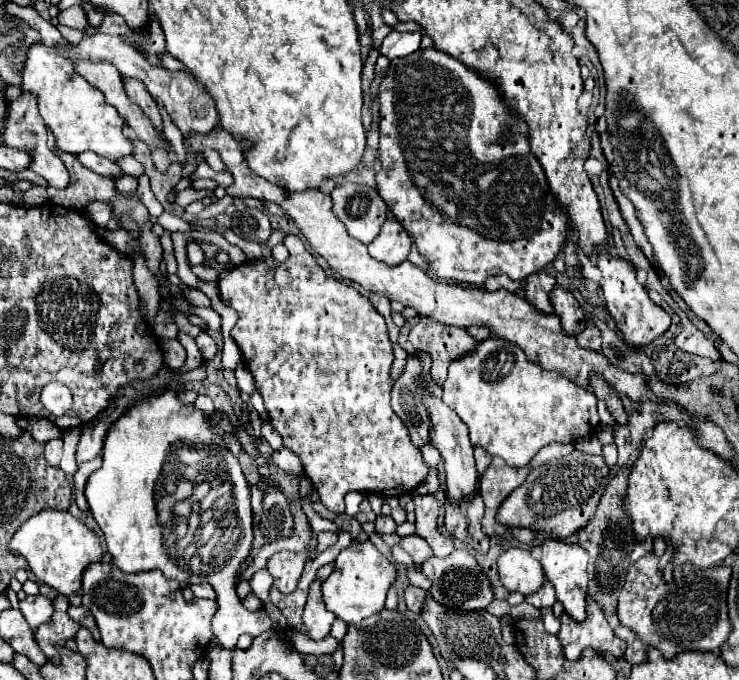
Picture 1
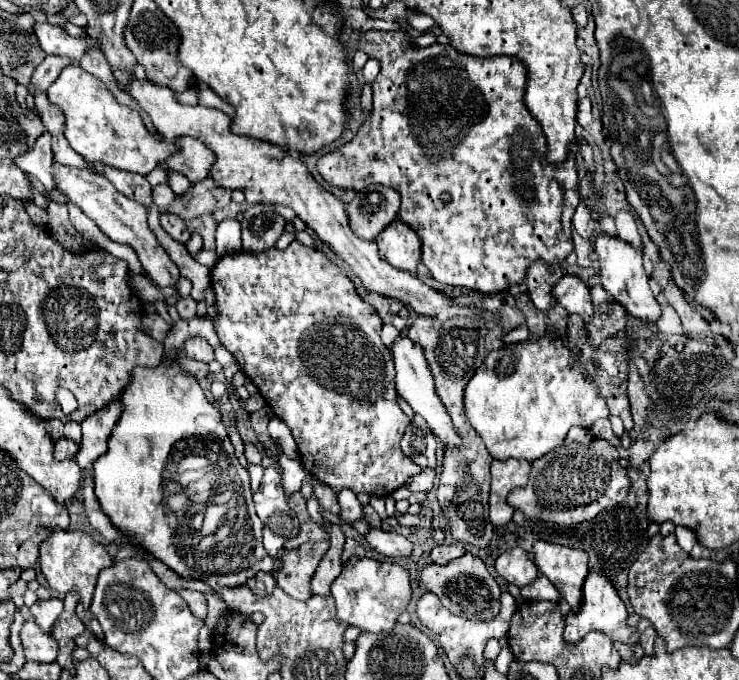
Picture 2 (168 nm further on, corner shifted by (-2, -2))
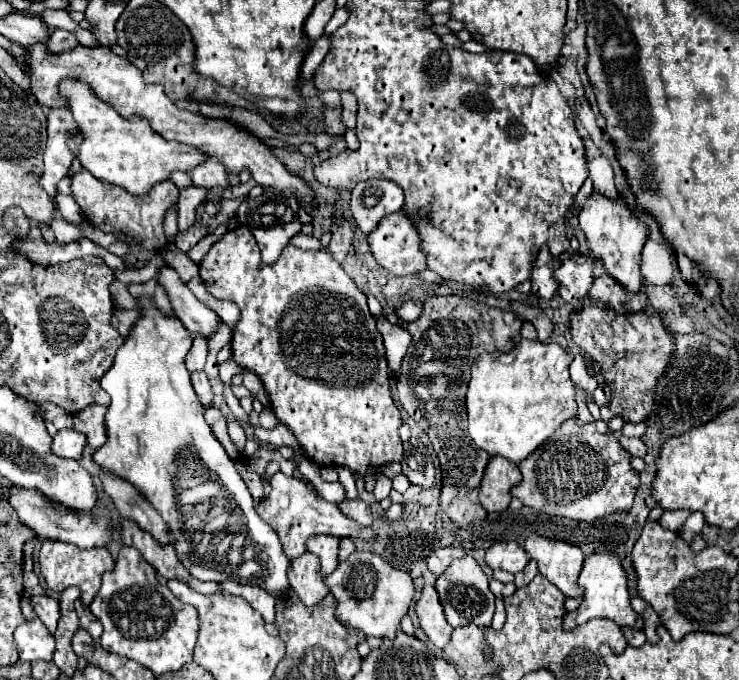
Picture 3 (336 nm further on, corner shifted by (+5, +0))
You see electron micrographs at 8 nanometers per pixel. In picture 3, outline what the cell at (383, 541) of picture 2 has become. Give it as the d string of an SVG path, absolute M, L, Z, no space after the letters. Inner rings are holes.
M282 471L272 475L272 489L262 505L262 519L278 533L284 555L288 559L296 559L306 551L306 539L310 535L336 535L336 537L352 537L352 539L364 539L364 541L376 541L376 535L372 527L362 527L360 523L344 517L334 503L324 501L322 497L316 499L312 491L306 487L304 481L286 477Z

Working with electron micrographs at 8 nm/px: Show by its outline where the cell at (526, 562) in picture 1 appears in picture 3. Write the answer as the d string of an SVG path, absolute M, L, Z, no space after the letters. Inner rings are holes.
M512 541L496 543L486 551L488 567L502 569L502 571L508 571L508 573L522 571L528 561L530 561L528 553L518 543L512 543Z

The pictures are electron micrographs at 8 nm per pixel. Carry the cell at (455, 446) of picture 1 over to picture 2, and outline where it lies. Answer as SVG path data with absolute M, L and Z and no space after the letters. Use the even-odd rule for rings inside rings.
M399 335L397 341L391 347L393 353L393 361L395 361L395 371L397 371L397 393L411 405L411 409L415 413L419 413L427 425L431 427L431 431L443 441L443 443L459 443L459 435L453 429L453 423L443 407L443 403L439 401L437 393L435 393L435 385L433 385L433 375L427 367L425 355L419 347L419 343L413 343L407 335Z

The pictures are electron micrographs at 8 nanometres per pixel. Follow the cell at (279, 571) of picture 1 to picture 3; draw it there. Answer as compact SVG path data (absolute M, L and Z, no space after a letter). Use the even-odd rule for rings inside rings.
M308 551L302 557L290 561L288 581L290 589L304 605L316 605L316 601L322 601L322 597L330 593L324 585L324 577L320 577L318 557Z

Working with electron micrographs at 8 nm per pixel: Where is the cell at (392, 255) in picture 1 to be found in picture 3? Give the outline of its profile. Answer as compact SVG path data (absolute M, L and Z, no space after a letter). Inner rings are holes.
M400 211L384 217L376 233L368 235L368 243L376 261L394 275L420 273L426 269L416 227Z

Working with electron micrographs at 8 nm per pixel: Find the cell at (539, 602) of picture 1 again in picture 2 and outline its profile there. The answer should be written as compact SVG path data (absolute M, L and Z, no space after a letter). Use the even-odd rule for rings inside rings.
M539 575L533 583L529 583L527 587L521 587L521 597L525 601L559 601L561 595L559 591L555 591L553 583L545 577L545 575Z

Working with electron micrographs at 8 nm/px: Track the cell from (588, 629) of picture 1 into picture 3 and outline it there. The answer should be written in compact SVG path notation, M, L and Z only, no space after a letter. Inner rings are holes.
M590 555L590 557L586 557L580 579L578 579L578 587L584 589L582 603L576 611L570 611L564 615L564 621L562 621L564 629L568 629L568 631L576 629L590 619L610 619L620 627L634 627L638 617L636 617L634 609L630 607L626 573L624 573L616 555Z

